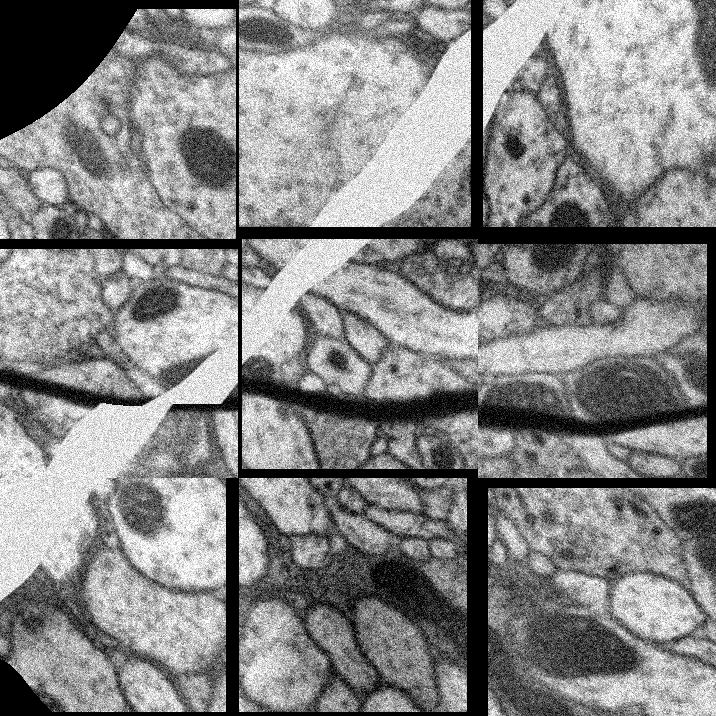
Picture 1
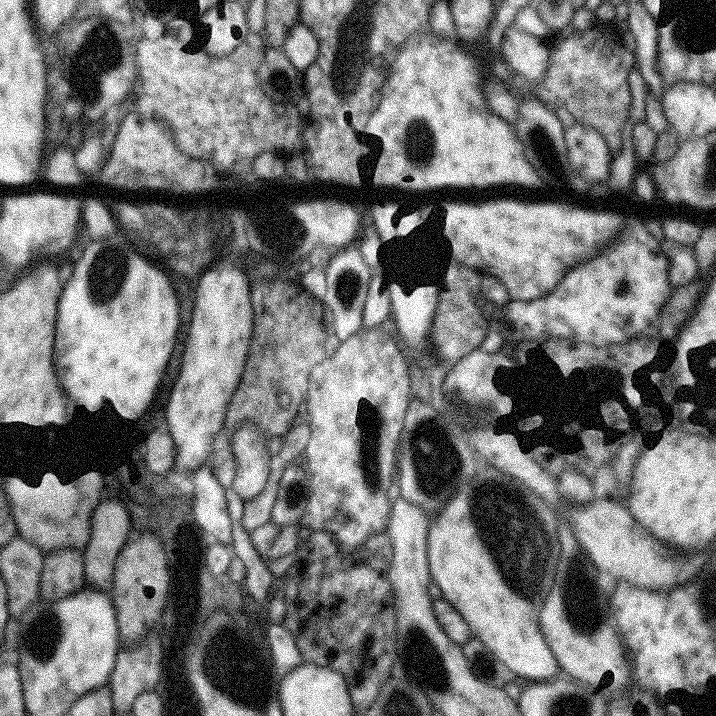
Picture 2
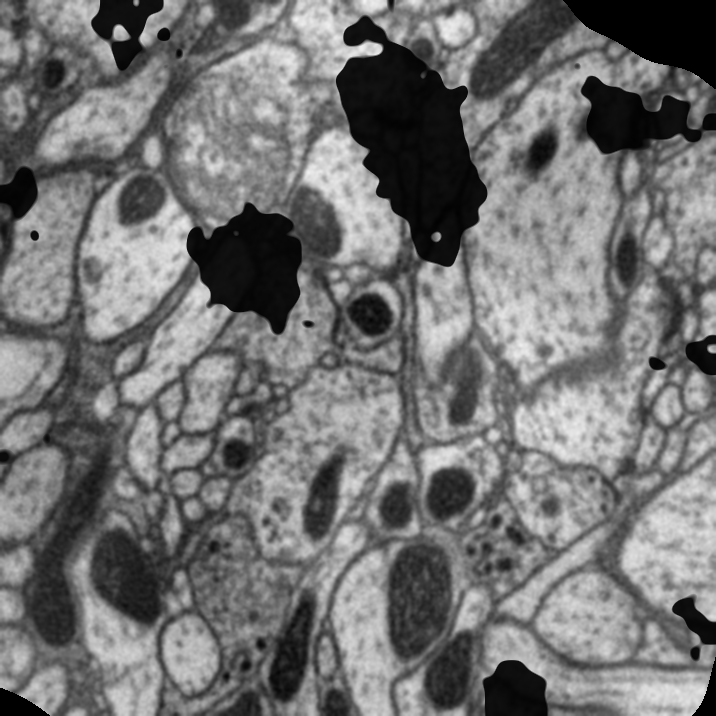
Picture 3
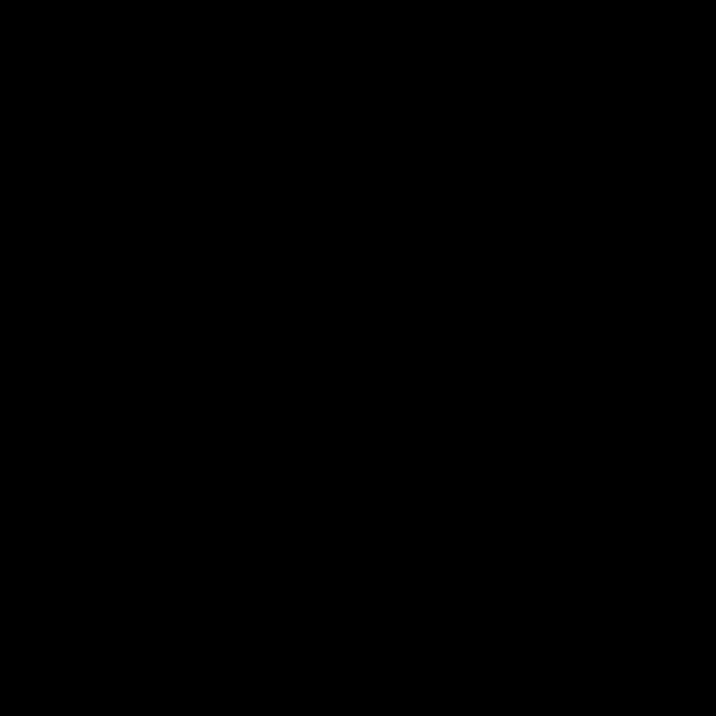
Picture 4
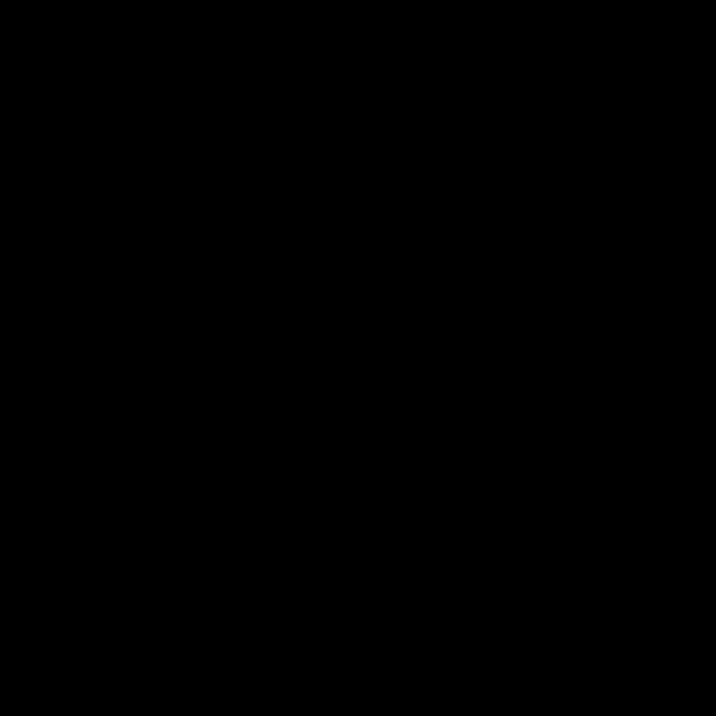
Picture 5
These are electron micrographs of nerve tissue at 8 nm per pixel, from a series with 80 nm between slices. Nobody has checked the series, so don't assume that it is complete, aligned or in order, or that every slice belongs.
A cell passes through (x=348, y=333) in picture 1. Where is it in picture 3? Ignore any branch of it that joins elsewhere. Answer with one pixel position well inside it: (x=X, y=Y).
(x=387, y=359)

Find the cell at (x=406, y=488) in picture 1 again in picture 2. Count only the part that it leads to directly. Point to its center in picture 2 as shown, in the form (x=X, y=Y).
(x=249, y=446)

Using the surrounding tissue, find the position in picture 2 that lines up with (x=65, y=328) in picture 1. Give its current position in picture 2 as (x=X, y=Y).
(x=213, y=146)

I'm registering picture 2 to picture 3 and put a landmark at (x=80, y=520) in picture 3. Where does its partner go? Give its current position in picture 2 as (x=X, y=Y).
(x=185, y=613)

